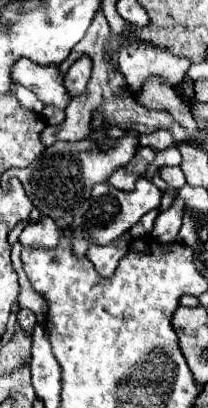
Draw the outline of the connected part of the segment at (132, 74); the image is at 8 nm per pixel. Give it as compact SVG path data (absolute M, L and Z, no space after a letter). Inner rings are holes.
M141 41L129 43L129 47L121 49L117 57L117 71L125 77L125 85L135 95L141 93L143 83L151 77L159 77L171 87L177 87L183 81L189 65L189 61L177 61L177 57L169 57L165 49L141 45Z

